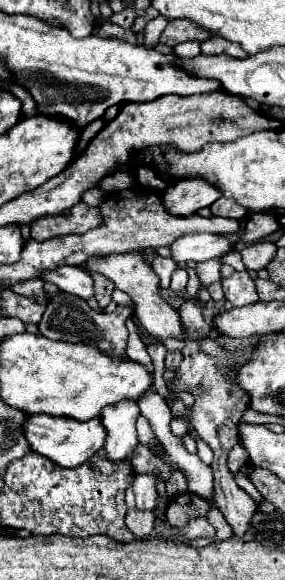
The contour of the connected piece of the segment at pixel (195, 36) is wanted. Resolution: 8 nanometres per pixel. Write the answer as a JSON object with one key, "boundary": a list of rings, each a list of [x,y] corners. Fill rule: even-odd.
{"boundary":[[[178,19],[178,21],[168,23],[168,27],[162,31],[160,43],[176,47],[184,41],[206,41],[212,37],[214,37],[214,33],[210,33],[208,29],[200,29],[200,25],[196,25],[194,21]]]}

